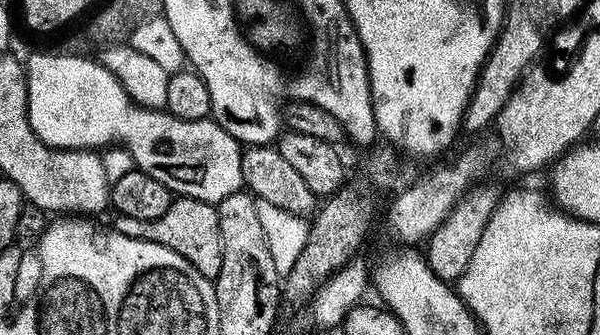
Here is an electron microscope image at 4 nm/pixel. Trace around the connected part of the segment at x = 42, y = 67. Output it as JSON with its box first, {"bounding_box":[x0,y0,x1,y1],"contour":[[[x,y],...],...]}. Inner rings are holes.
{"bounding_box":[25,52,244,204],"contour":[[[65,52],[54,54],[34,54],[25,63],[26,78],[27,78],[27,116],[30,119],[31,127],[38,134],[39,138],[43,140],[46,145],[54,146],[56,149],[64,150],[84,150],[87,148],[101,148],[100,146],[110,146],[106,148],[114,148],[119,142],[119,147],[125,148],[132,156],[135,167],[152,176],[154,180],[166,185],[170,191],[175,195],[183,198],[195,198],[196,200],[204,200],[205,202],[213,202],[215,204],[222,202],[224,196],[228,196],[232,192],[243,189],[244,181],[242,178],[242,158],[244,155],[243,143],[236,141],[228,131],[223,130],[214,120],[203,120],[200,122],[189,122],[188,120],[180,120],[173,118],[165,109],[150,109],[148,107],[140,106],[130,98],[125,88],[121,86],[121,81],[109,71],[108,68],[102,65],[101,61],[95,60],[90,56],[83,56],[77,58]]]}

